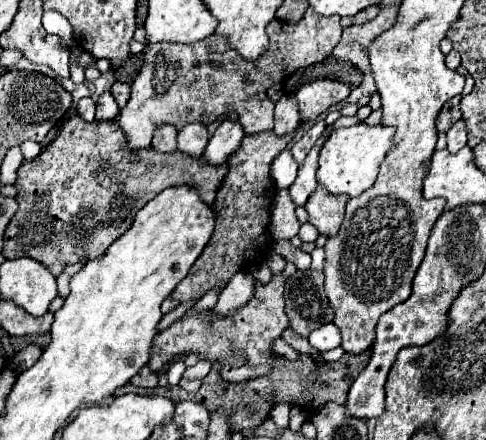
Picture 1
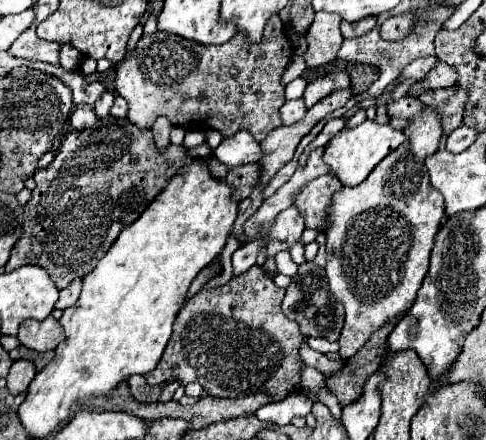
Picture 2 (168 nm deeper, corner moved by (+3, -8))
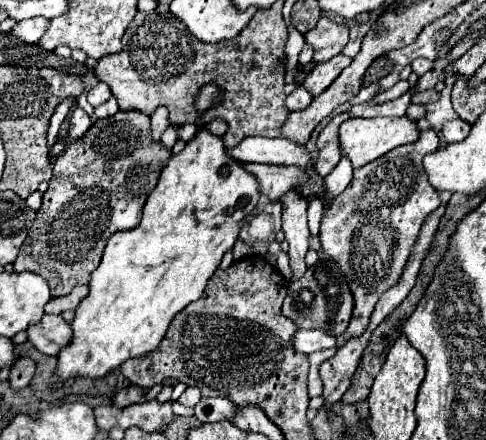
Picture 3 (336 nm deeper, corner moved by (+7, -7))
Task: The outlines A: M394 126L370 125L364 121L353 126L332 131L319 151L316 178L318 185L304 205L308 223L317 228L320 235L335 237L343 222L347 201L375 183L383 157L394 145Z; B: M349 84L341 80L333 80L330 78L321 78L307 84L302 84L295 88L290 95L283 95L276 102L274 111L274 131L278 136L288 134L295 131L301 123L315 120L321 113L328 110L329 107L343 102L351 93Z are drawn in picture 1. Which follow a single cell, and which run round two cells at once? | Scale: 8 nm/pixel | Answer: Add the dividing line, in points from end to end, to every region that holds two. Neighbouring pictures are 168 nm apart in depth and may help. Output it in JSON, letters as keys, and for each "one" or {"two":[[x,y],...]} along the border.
{"A":{"two":[[318,184],[320,183],[335,194],[342,193],[349,197]]},"B":{"two":[[293,93],[298,108],[302,122]]}}

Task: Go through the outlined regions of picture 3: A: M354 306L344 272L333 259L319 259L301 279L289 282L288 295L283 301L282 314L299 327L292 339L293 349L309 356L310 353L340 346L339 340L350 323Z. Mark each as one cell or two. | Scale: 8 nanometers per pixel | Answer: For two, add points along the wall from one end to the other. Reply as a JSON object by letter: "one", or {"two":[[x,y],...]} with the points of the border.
{"A":{"two":[[299,328],[322,329],[339,339]]}}

